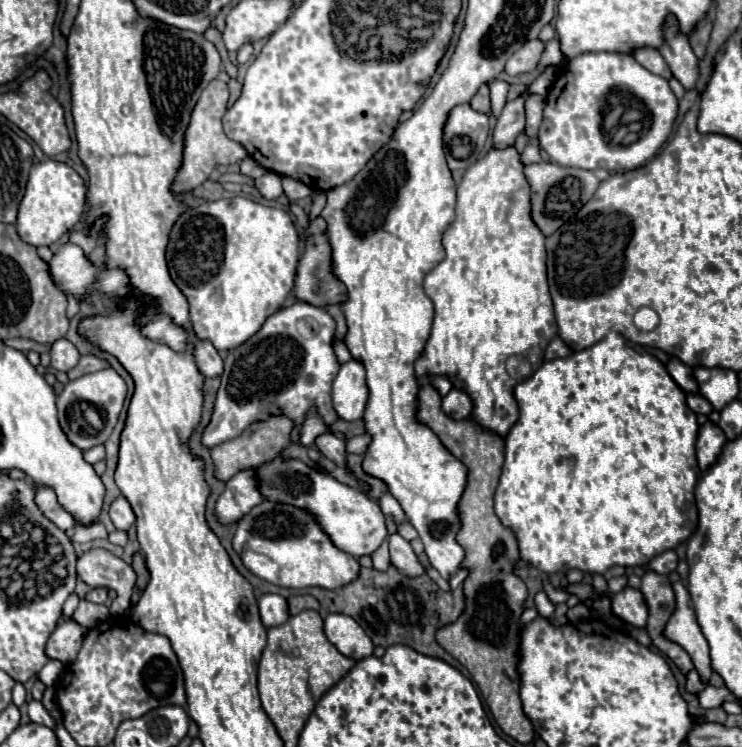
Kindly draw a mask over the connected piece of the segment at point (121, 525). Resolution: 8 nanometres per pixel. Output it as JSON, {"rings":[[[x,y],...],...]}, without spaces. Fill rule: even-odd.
{"rings":[[[118,496],[110,504],[108,514],[110,514],[110,520],[116,526],[116,530],[128,530],[134,524],[134,512],[132,512],[132,508],[124,496]]]}

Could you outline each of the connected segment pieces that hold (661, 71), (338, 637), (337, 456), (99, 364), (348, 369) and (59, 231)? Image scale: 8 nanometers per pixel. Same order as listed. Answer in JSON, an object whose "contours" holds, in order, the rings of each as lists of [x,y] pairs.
{"contours":[[[[654,48],[636,50],[636,52],[634,52],[634,58],[636,58],[644,68],[648,68],[652,74],[658,74],[658,76],[662,76],[662,78],[666,78],[666,80],[672,78],[672,72],[670,72],[668,64],[666,64],[666,60],[662,60],[662,54],[660,54],[658,50],[654,50]]],[[[330,614],[324,620],[324,632],[328,640],[348,658],[362,660],[374,652],[372,640],[362,632],[358,622],[344,614]]],[[[324,432],[316,438],[316,448],[320,450],[322,456],[334,460],[338,466],[344,466],[344,460],[346,460],[346,442],[336,438],[334,434],[330,432]]],[[[82,356],[80,362],[68,372],[68,378],[76,380],[76,378],[80,378],[84,374],[90,374],[90,372],[96,372],[96,370],[102,370],[102,368],[104,368],[104,362],[100,358],[96,358],[96,356]]],[[[356,360],[340,366],[340,372],[332,384],[332,406],[336,414],[346,422],[362,418],[366,406],[366,380],[362,364]]],[[[44,160],[32,166],[24,198],[18,206],[16,220],[16,230],[22,242],[32,246],[52,246],[54,242],[58,242],[82,218],[84,196],[86,196],[84,180],[64,162]]]]}

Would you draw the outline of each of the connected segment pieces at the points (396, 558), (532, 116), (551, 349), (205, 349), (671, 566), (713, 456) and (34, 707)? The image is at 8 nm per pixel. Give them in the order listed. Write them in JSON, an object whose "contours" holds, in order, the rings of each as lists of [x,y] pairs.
{"contours":[[[[392,534],[388,536],[390,542],[390,558],[392,558],[392,566],[402,572],[408,578],[418,578],[424,574],[424,568],[420,564],[420,560],[416,558],[410,542],[406,542],[400,534]]],[[[532,94],[526,100],[526,134],[528,136],[536,136],[538,126],[543,120],[544,96],[540,94]]],[[[556,336],[556,338],[548,344],[548,348],[546,348],[546,352],[544,352],[544,360],[564,358],[564,356],[568,356],[568,354],[570,354],[570,348],[566,348],[566,344]]],[[[194,340],[194,346],[196,346],[194,354],[196,354],[196,362],[198,362],[200,372],[206,378],[218,378],[218,376],[222,376],[224,362],[222,362],[220,354],[216,352],[216,348],[212,344],[206,344],[206,342],[200,342],[200,340]]],[[[674,550],[662,552],[654,560],[650,560],[650,568],[654,572],[658,572],[658,574],[670,574],[672,570],[676,570],[676,564],[678,564],[678,558],[676,558],[676,552]]],[[[706,422],[702,428],[699,428],[696,457],[702,472],[706,472],[714,464],[714,460],[718,460],[724,444],[726,444],[724,432],[712,422]]],[[[36,700],[28,702],[28,716],[36,724],[46,724],[48,728],[54,728],[54,720],[50,720],[50,714],[46,712],[46,708]]]]}

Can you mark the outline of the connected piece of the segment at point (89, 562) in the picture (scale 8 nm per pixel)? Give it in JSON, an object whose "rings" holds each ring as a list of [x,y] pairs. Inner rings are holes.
{"rings":[[[90,548],[78,558],[78,576],[86,584],[134,584],[136,574],[130,564],[104,548]]]}

